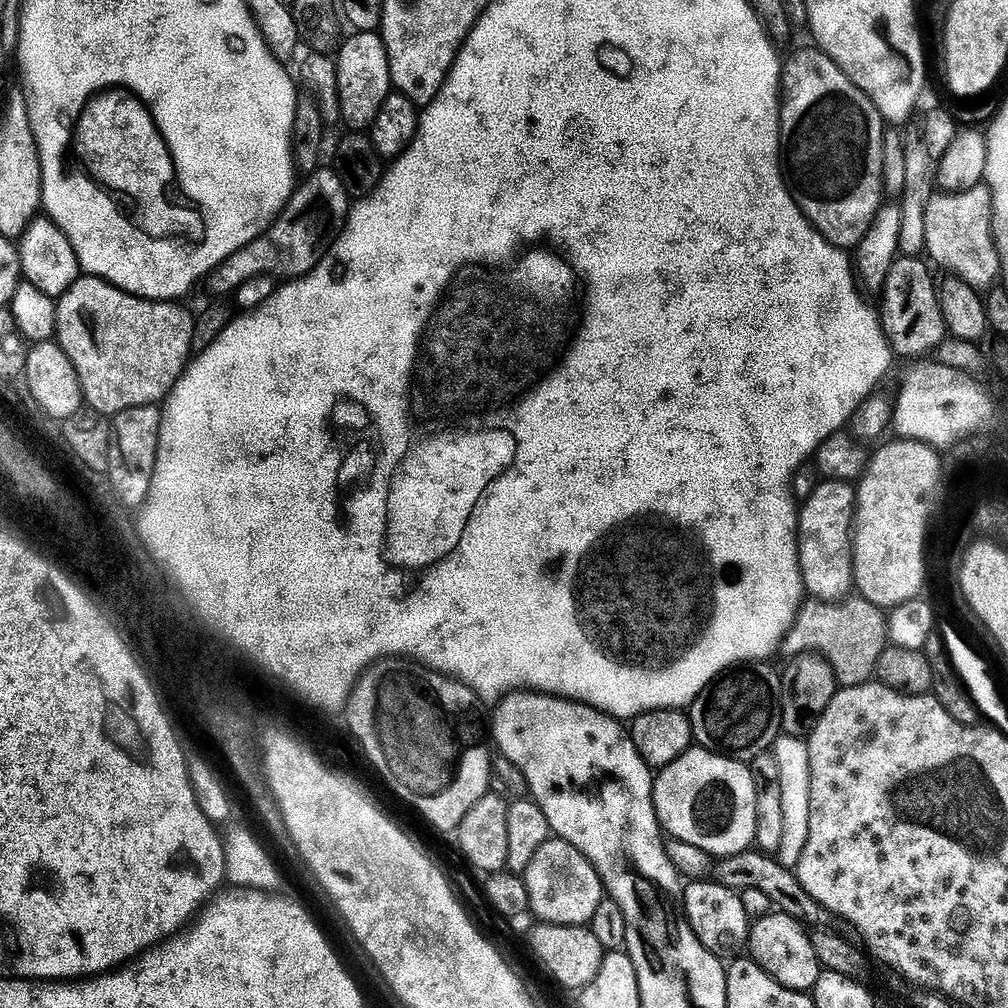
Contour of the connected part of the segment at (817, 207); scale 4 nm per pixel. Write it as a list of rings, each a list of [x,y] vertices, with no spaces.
[[[815,46],[804,48],[801,52],[796,52],[792,57],[785,59],[782,64],[782,103],[780,106],[780,155],[782,157],[782,171],[784,173],[784,183],[788,186],[788,192],[794,198],[794,202],[802,210],[802,214],[818,231],[826,242],[830,242],[835,248],[845,250],[855,250],[866,238],[872,223],[876,221],[876,216],[886,200],[884,190],[884,175],[882,174],[882,142],[886,131],[886,121],[881,116],[880,111],[870,102],[870,98],[850,78],[835,62],[828,57],[825,52],[820,51]]]

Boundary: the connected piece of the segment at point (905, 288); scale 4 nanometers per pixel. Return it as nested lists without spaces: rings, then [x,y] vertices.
[[[901,255],[890,266],[890,274],[886,274],[886,282],[878,296],[878,315],[888,344],[897,357],[931,357],[949,335],[940,305],[940,292],[932,281],[931,271],[933,269],[923,259]]]

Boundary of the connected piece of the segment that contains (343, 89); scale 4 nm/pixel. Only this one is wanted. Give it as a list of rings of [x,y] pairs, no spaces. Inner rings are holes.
[[[353,31],[340,45],[334,56],[337,70],[337,92],[335,99],[340,100],[340,116],[352,130],[371,129],[374,118],[393,91],[392,75],[388,65],[388,55],[383,35],[379,31]]]

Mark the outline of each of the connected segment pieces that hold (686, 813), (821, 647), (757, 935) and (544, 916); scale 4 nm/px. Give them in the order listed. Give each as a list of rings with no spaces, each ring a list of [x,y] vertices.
[[[699,746],[683,752],[674,763],[659,769],[655,777],[652,801],[661,829],[669,837],[689,843],[693,850],[700,844],[700,840],[696,840],[696,792],[700,792],[700,784],[708,784],[708,780],[724,780],[724,784],[732,788],[732,796],[736,796],[736,820],[732,820],[728,836],[720,840],[720,844],[724,844],[724,858],[738,855],[736,848],[741,848],[743,852],[749,851],[756,842],[756,791],[752,769],[739,759],[708,752]]]
[[[817,598],[807,600],[782,646],[786,656],[795,658],[821,653],[843,687],[867,683],[875,673],[879,656],[888,646],[885,615],[874,612],[874,615],[860,617],[856,607],[844,604],[848,602]]]
[[[767,914],[759,917],[749,927],[747,948],[750,959],[758,966],[762,966],[762,970],[766,970],[766,974],[770,974],[774,982],[795,992],[811,993],[816,987],[822,969],[818,962],[818,954],[814,954],[812,937],[800,920],[783,914]]]
[[[549,838],[533,856],[529,868],[523,872],[526,890],[529,892],[529,906],[531,915],[536,915],[537,921],[545,924],[555,924],[558,920],[579,920],[582,926],[591,925],[595,911],[606,899],[604,883],[596,872],[595,866],[588,861],[574,846],[559,838]]]

